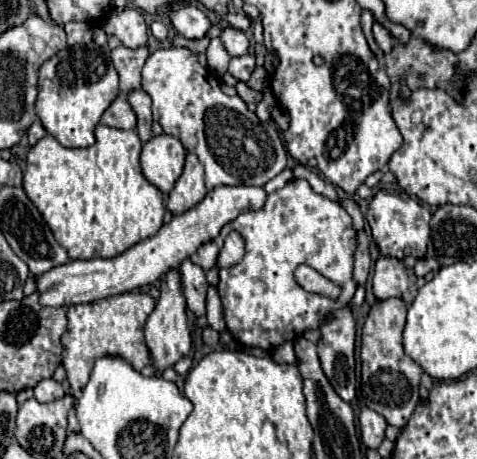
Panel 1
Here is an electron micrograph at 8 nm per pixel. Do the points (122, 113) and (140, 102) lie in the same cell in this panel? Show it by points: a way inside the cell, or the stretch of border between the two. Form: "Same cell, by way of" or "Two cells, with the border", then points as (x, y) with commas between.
Two cells, with the border (127, 96), (127, 99), (129, 100), (129, 103), (131, 104), (131, 107), (133, 108), (133, 111), (135, 111), (137, 116), (136, 130)

